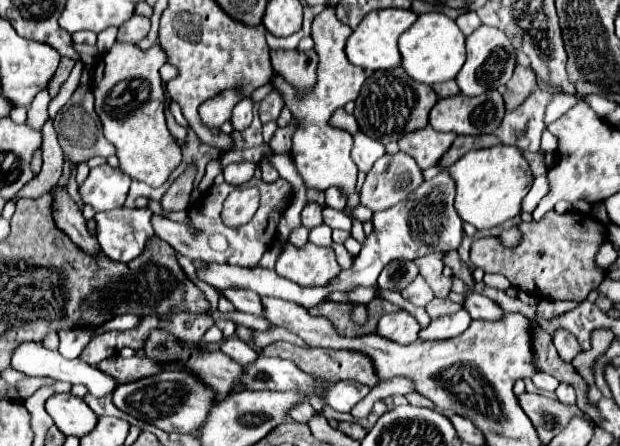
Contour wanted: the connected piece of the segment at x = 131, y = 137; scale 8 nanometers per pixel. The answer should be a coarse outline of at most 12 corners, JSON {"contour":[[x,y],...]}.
{"contour":[[116,42],[92,90],[122,172],[154,188],[182,162],[164,50]]}

